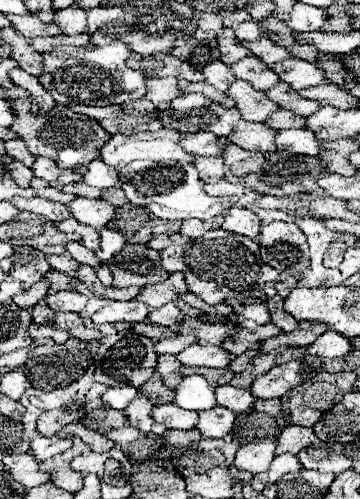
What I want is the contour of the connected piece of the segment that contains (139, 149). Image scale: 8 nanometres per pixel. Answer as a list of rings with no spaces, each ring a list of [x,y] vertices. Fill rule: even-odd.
[[[161,128],[155,132],[141,132],[141,134],[115,134],[103,148],[99,150],[99,158],[103,158],[109,166],[127,166],[129,162],[143,158],[143,160],[183,160],[193,162],[193,156],[179,146],[179,138],[185,134],[169,128]]]

